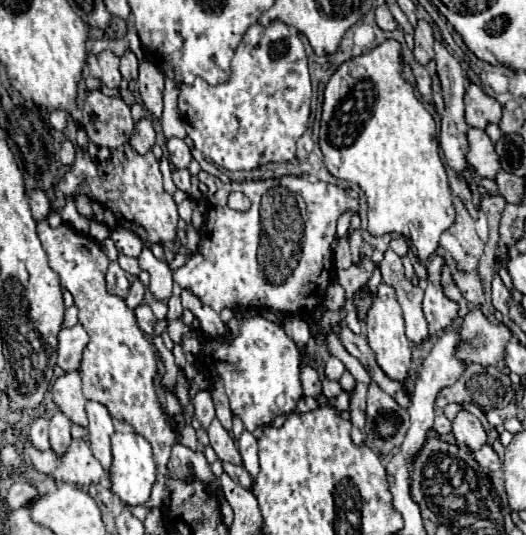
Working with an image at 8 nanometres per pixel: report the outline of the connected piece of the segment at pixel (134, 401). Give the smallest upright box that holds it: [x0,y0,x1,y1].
[36,220,178,474]

